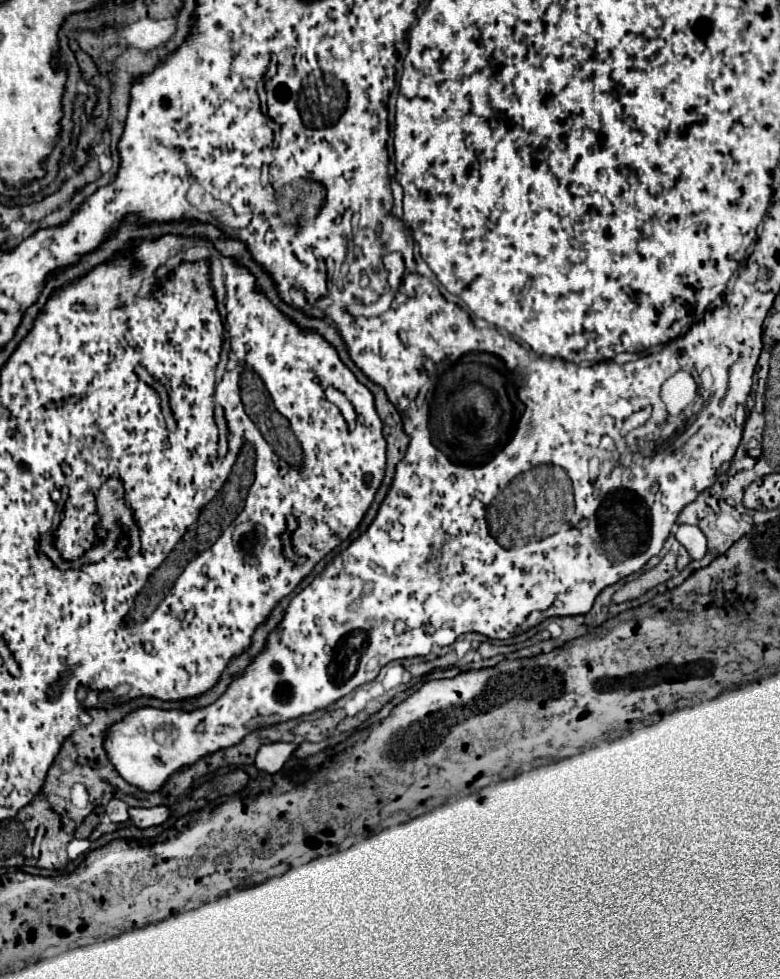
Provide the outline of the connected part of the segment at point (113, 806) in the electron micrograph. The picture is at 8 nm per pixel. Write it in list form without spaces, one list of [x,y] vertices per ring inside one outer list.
[[[112,799],[106,805],[106,815],[112,823],[126,823],[128,821],[128,805],[120,799]]]

